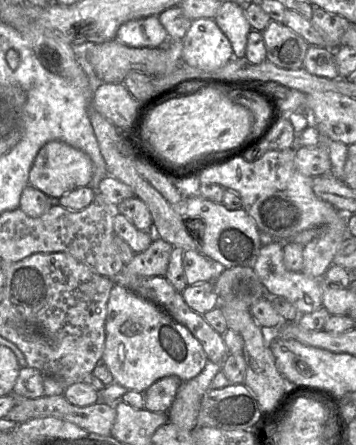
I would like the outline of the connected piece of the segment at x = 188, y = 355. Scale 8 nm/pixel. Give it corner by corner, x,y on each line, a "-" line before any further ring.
115,284
107,302
105,345
101,360
115,383
143,393
157,380
176,376
182,382
197,376
208,358
199,340
157,304

